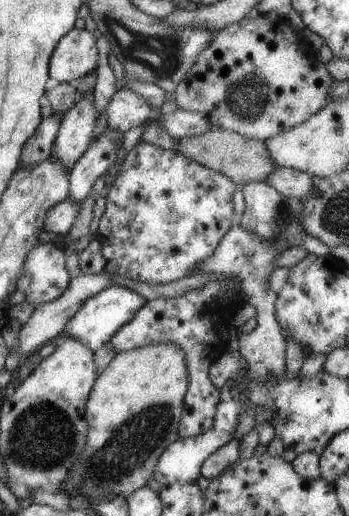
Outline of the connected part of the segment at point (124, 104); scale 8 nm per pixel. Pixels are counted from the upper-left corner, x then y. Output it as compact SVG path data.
M122 87L114 91L102 113L109 129L124 133L129 128L140 127L147 120L151 107L134 91Z

